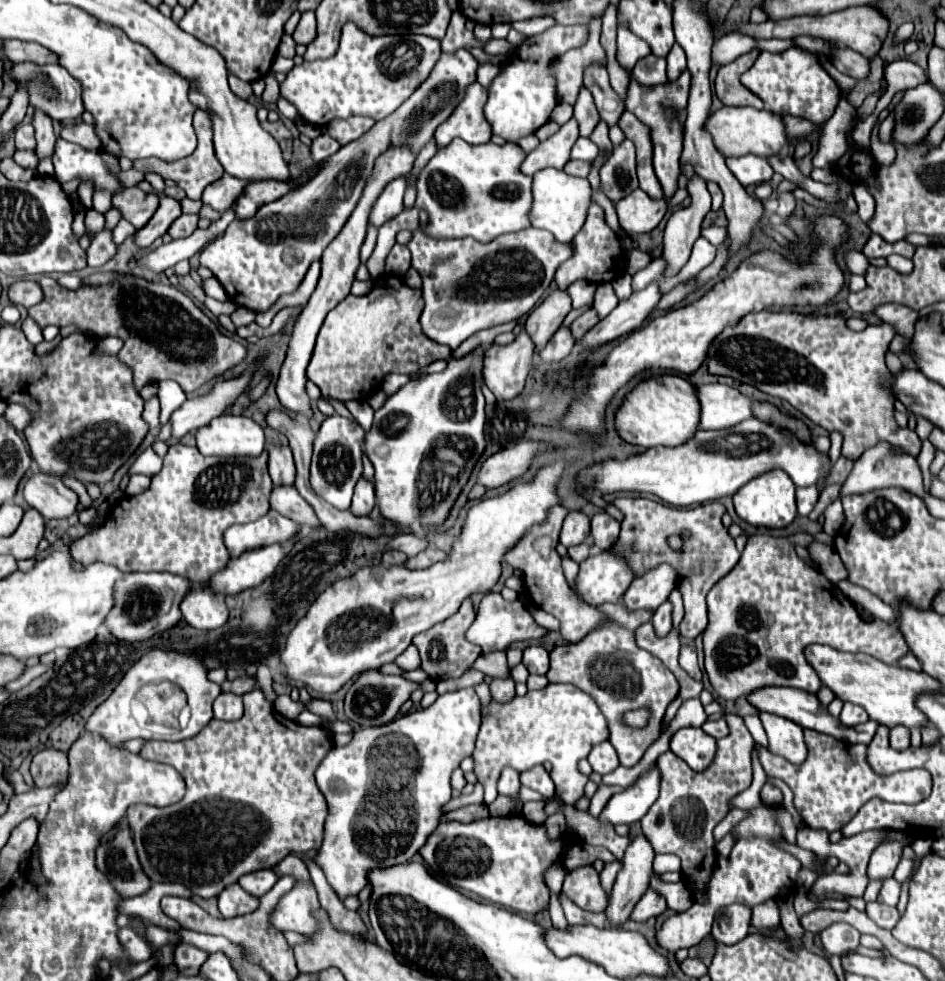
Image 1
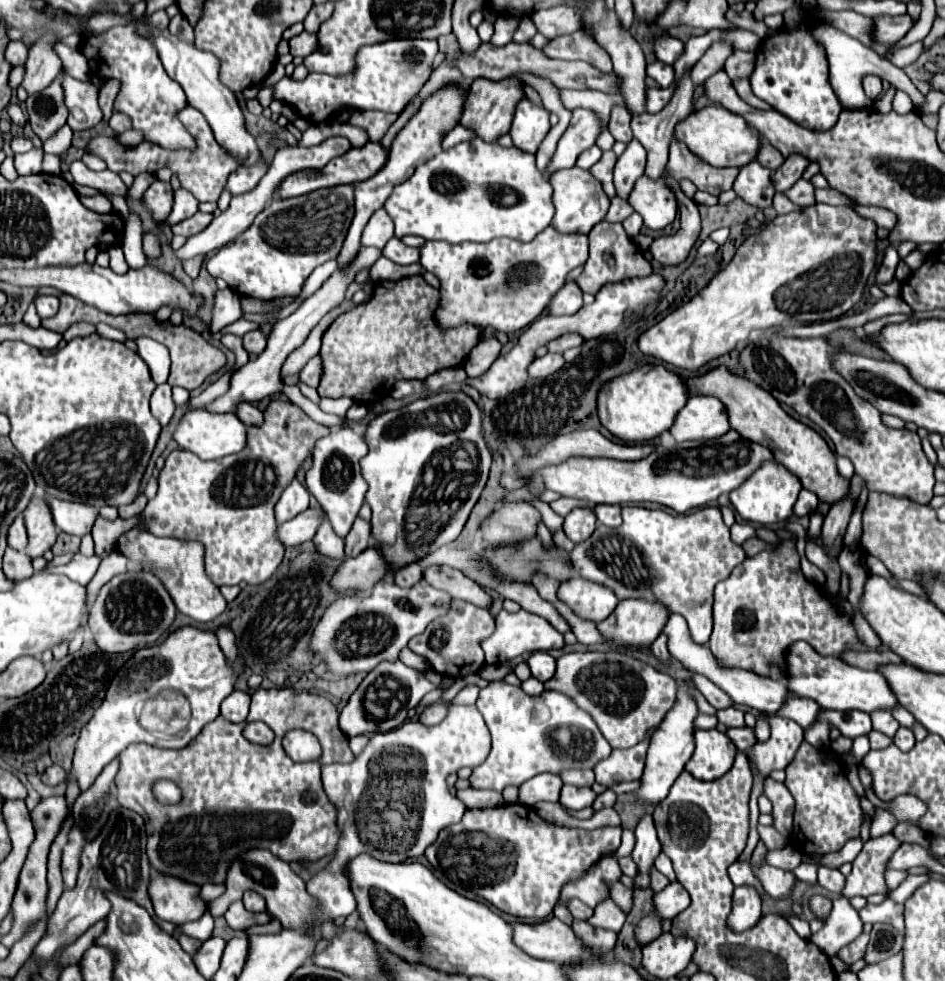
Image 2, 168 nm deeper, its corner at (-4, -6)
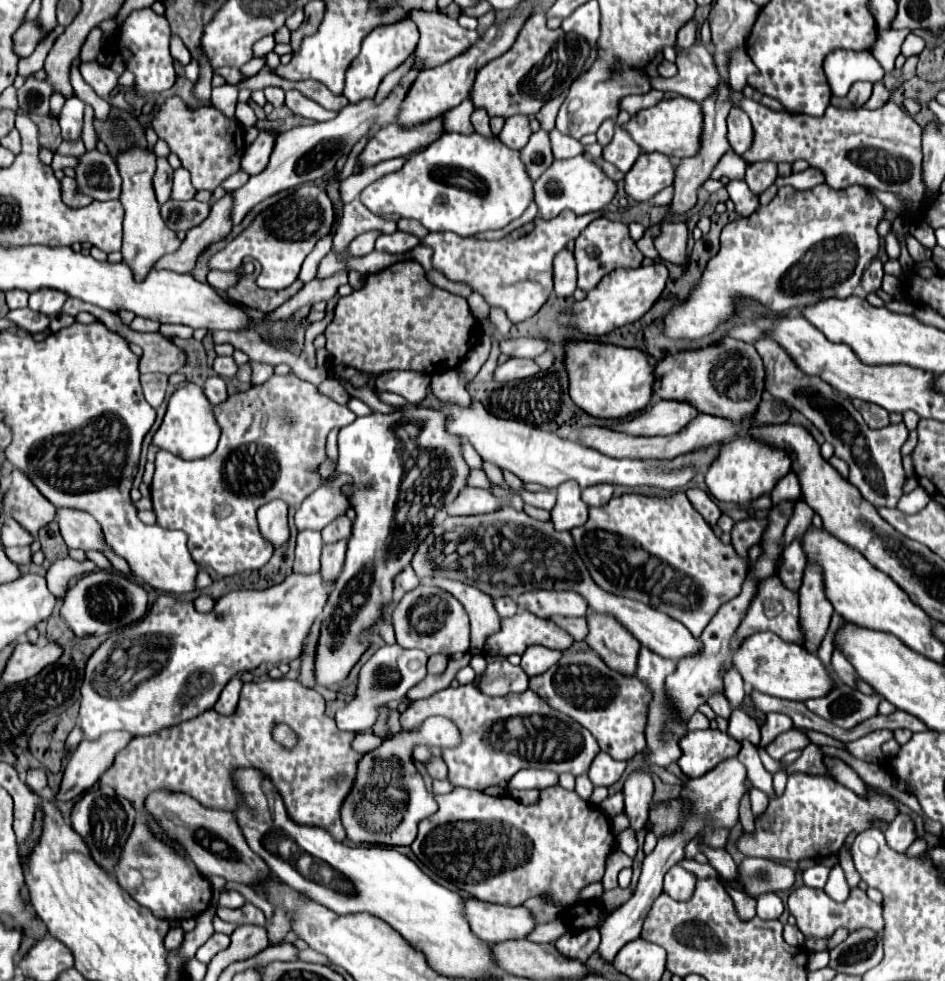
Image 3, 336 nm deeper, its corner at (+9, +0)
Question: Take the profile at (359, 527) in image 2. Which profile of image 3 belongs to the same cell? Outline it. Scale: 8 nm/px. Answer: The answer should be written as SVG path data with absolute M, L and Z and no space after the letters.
M335 541L335 543L323 545L321 573L325 579L333 579L339 575L339 571L343 569L345 551L347 551L347 541Z

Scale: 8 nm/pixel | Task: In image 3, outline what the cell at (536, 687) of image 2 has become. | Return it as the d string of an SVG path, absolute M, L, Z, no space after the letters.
M497 659L487 665L485 675L479 677L479 689L491 697L507 693L523 693L529 687L529 677L521 667L511 665L507 659Z

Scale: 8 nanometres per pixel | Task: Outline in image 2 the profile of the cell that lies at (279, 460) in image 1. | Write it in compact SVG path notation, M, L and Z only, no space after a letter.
M294 479L290 487L282 493L280 501L276 503L276 523L282 525L292 517L296 517L298 513L306 511L308 499L310 499L310 493L304 489L304 485L300 485L298 479Z

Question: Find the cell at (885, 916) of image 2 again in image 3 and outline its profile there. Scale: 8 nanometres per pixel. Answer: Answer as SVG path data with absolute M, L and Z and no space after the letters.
M799 887L791 891L791 915L797 919L797 927L805 937L817 935L817 937L829 937L833 935L839 927L847 927L849 931L861 929L861 927L871 927L875 931L883 931L885 921L883 921L883 905L871 901L865 891L859 887L851 889L851 895L843 903L835 903L825 895L823 889L811 889L811 887Z

